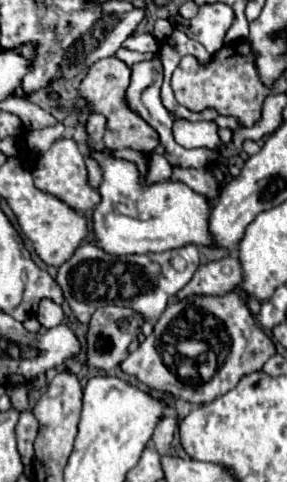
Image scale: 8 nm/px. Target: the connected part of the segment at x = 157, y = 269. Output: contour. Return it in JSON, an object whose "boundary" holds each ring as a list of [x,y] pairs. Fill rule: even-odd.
{"boundary":[[[90,240],[84,242],[76,250],[76,254],[58,268],[56,282],[60,284],[74,316],[84,324],[90,322],[90,316],[94,314],[96,308],[102,308],[106,304],[132,308],[144,320],[156,322],[158,316],[166,310],[168,300],[192,280],[198,266],[200,266],[200,250],[194,244],[162,254],[114,256],[98,248],[96,242]]]}

